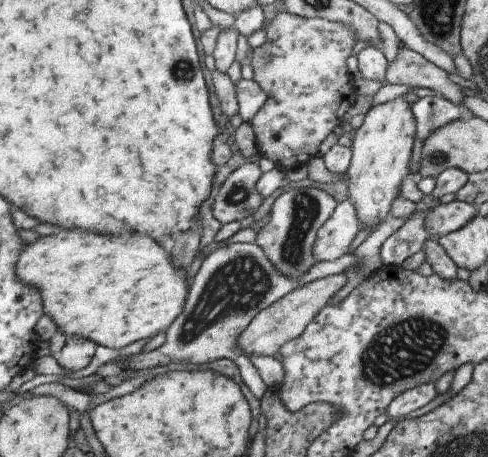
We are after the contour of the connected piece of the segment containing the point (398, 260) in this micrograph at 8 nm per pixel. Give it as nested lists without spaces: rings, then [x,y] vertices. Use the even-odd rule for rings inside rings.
[[[427,211],[413,213],[405,223],[391,234],[380,247],[380,259],[384,265],[399,266],[411,254],[420,251],[428,237],[424,230]]]

